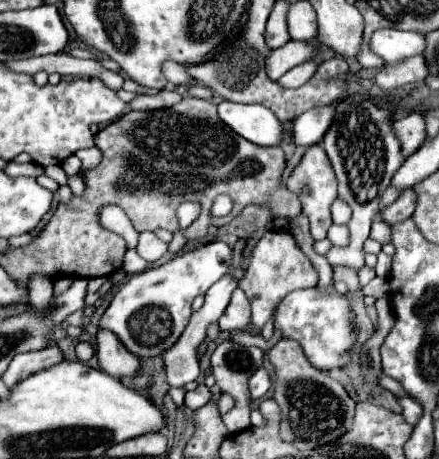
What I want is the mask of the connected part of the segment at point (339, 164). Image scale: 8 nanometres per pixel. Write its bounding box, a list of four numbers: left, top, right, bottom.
[323,93,405,271]

